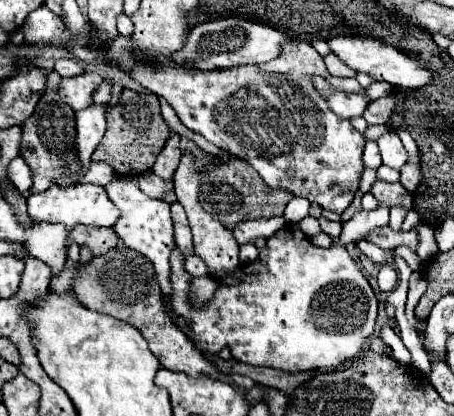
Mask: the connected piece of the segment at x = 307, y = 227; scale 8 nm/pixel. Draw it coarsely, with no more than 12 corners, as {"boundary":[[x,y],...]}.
{"boundary":[[300,220],[300,228],[310,238],[322,232],[318,220]]}

